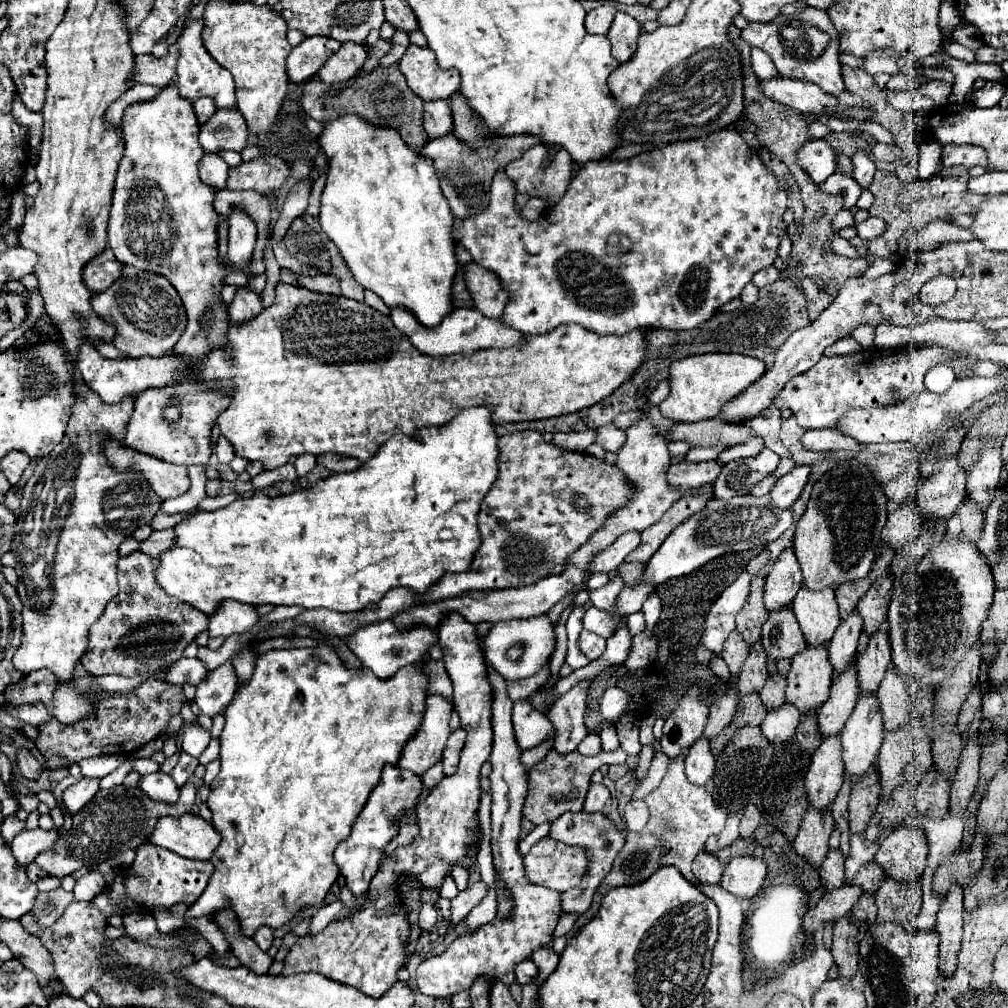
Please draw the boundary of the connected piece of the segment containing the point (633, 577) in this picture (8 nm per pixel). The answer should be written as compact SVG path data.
M621 564L617 570L623 576L625 584L627 586L633 586L633 584L637 584L641 580L641 574L645 570L645 564Z

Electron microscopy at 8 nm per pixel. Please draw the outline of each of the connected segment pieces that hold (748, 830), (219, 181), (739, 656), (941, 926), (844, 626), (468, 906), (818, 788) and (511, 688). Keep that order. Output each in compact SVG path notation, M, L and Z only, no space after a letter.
M755 804L747 806L747 810L743 810L743 816L741 816L741 836L743 838L753 836L759 820L761 820L761 812L757 810L757 806Z
M205 154L199 160L199 178L203 178L203 182L207 182L207 186L215 190L225 188L227 172L229 172L229 166L217 154Z
M733 630L727 638L727 642L723 644L723 652L721 652L731 674L739 674L741 664L747 658L747 652L749 652L747 642L743 642L743 638L739 638L739 630Z
M951 884L937 912L937 926L935 926L935 930L941 936L939 972L945 976L953 974L957 966L957 954L963 934L961 928L963 928L963 888Z
M853 610L845 620L839 622L839 630L835 630L831 642L829 642L829 660L833 664L835 674L843 668L847 668L847 662L853 662L857 656L857 640L863 630L863 620L859 618L859 612Z
M477 880L467 890L459 892L451 900L451 924L463 922L463 918L481 902L481 898L487 896L487 884L483 880Z
M829 734L821 740L821 746L811 756L811 766L805 776L809 802L823 810L827 808L843 782L843 758L841 758L839 734Z
M545 664L535 676L529 676L529 678L523 678L523 680L515 680L515 682L507 682L507 694L513 702L517 700L527 700L539 684L545 682L545 676L549 672L549 664Z

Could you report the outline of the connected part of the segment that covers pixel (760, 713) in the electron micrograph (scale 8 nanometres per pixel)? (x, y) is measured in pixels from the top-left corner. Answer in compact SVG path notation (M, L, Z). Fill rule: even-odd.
M759 692L747 694L747 696L739 696L739 706L737 706L733 724L735 724L737 728L739 728L739 726L745 726L745 724L759 726L759 724L763 722L765 714L767 714L767 708L765 708L765 704L761 702Z

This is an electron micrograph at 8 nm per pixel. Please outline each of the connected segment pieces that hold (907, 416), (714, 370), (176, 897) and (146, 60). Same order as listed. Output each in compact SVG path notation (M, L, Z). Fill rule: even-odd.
M1001 376L957 380L945 394L933 394L933 392L925 390L919 396L907 398L903 402L895 402L895 406L881 406L881 408L877 406L875 410L849 410L849 414L843 414L843 422L839 422L839 426L835 426L835 430L855 438L857 442L905 440L905 442L915 444L931 430L937 430L947 416L959 416L965 410L969 410L975 404L975 400L981 400L1003 388L1005 388L1005 380Z
M695 354L681 360L675 360L669 366L669 396L659 404L659 410L671 422L699 422L707 418L715 418L725 402L733 396L741 394L747 386L751 386L765 372L765 364L757 358L743 354Z
M143 844L139 846L131 868L125 868L123 872L119 872L111 880L109 888L91 900L91 906L97 908L101 914L105 914L105 918L113 914L123 916L139 908L149 910L149 912L155 908L171 908L179 902L185 902L187 906L191 906L205 890L211 874L213 874L211 862L191 862L189 858L183 858L169 850L159 850L159 846ZM133 882L135 886L131 886Z
M177 44L169 46L169 54L165 58L155 58L151 54L137 56L135 82L131 82L131 86L137 86L137 84L149 84L149 86L157 86L157 88L167 86L167 82L171 82L175 78L177 58L179 58Z

